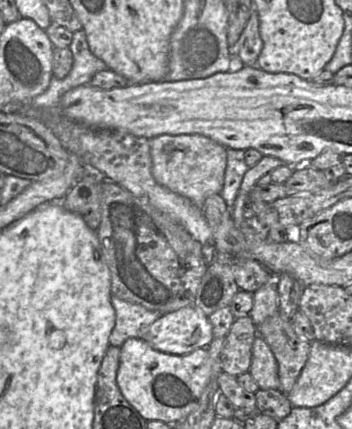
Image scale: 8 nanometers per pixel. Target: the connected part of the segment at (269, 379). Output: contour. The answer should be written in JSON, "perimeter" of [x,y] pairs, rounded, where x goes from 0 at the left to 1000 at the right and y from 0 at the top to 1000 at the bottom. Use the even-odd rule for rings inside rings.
{"perimeter":[[[733,783],[716,804],[716,837],[705,867],[736,907],[795,907],[787,841],[759,800]]]}

